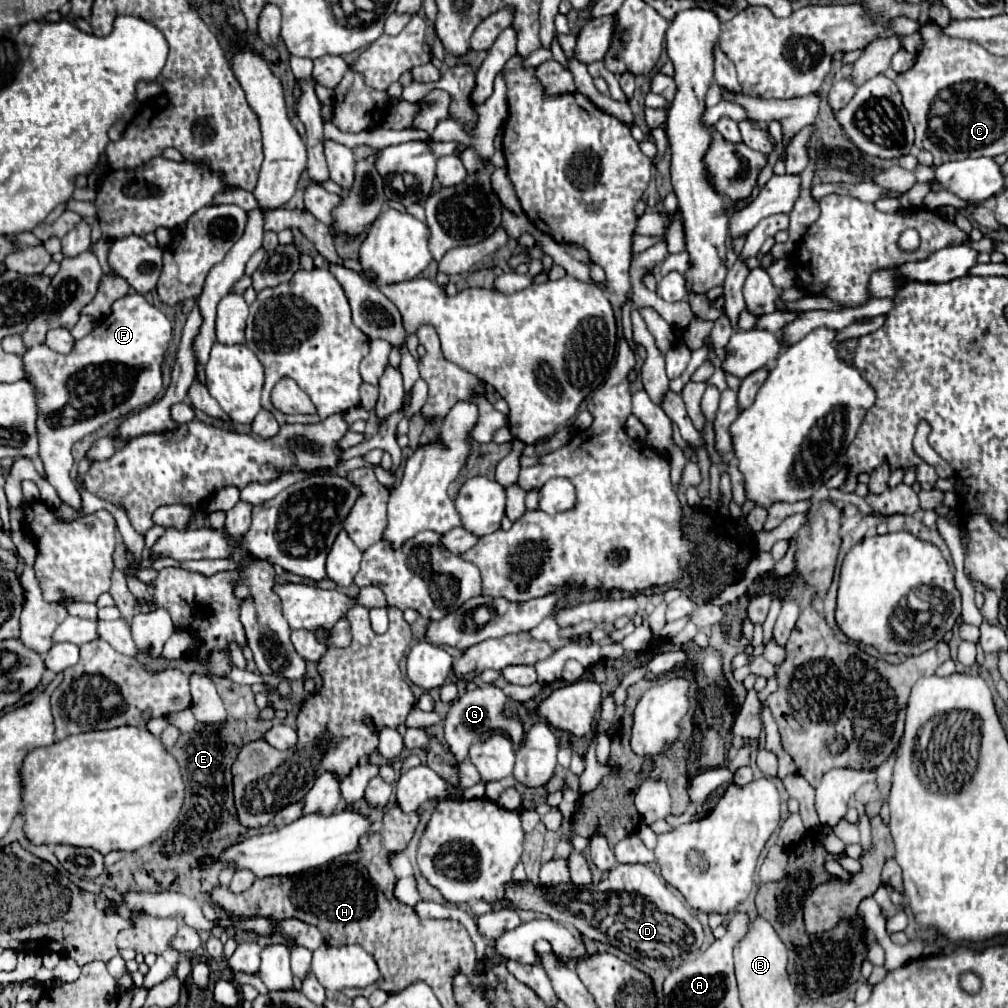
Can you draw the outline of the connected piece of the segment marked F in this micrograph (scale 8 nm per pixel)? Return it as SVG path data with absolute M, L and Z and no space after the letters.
M128 293L116 299L110 315L100 319L84 339L76 341L68 355L52 351L44 343L26 351L26 377L32 379L40 391L40 459L44 461L48 483L72 509L82 511L82 497L70 479L72 445L84 435L98 431L108 421L138 411L154 401L162 389L160 367L170 339L172 323L168 317L140 293Z

